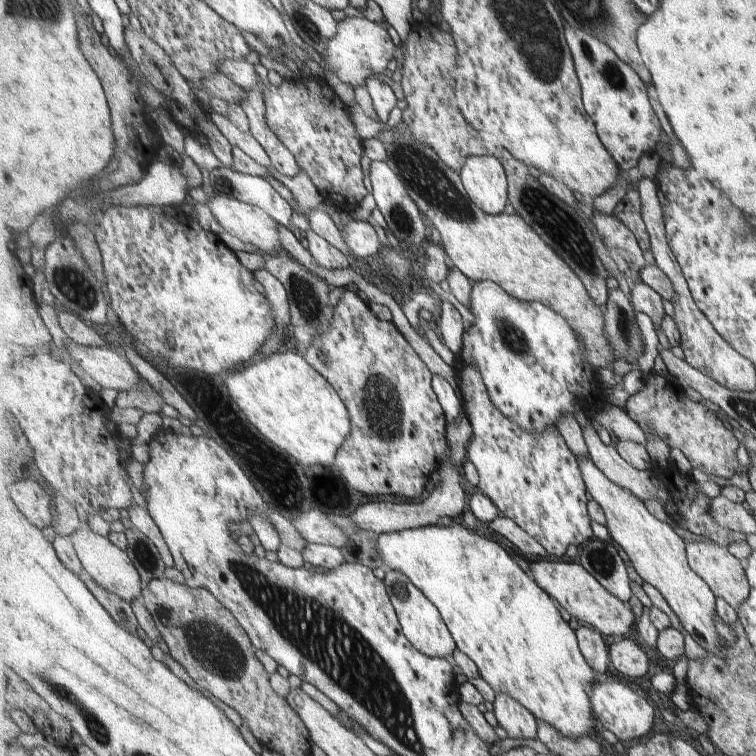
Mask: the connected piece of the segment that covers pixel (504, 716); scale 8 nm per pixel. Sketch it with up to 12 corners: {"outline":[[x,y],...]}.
{"outline":[[498,694],[492,704],[507,736],[539,739],[538,718],[519,699]]}

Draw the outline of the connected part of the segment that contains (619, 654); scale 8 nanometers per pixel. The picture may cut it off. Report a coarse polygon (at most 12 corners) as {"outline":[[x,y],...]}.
{"outline":[[635,641],[610,646],[613,667],[639,678],[649,672],[649,656]]}

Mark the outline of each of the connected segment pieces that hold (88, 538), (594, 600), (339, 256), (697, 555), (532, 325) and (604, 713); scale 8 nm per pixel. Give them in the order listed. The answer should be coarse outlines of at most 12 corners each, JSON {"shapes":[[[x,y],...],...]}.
{"shapes":[[[85,527],[69,536],[84,568],[125,602],[144,587],[134,560]],[[539,560],[534,580],[605,636],[636,626],[627,602],[577,562]],[[317,230],[304,233],[315,262],[333,270],[349,268],[349,258]],[[715,541],[687,542],[691,568],[735,610],[751,596],[744,561]],[[477,281],[463,351],[529,432],[609,402],[563,315]],[[604,676],[591,690],[599,727],[639,740],[654,727],[655,706]]]}

